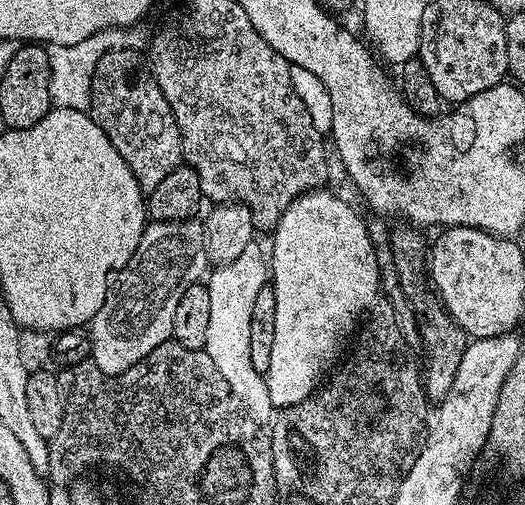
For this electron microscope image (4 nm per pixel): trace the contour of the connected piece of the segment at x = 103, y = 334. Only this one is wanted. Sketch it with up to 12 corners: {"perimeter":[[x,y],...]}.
{"perimeter":[[150,221],[95,312],[101,367],[170,341],[210,270],[200,221]]}

